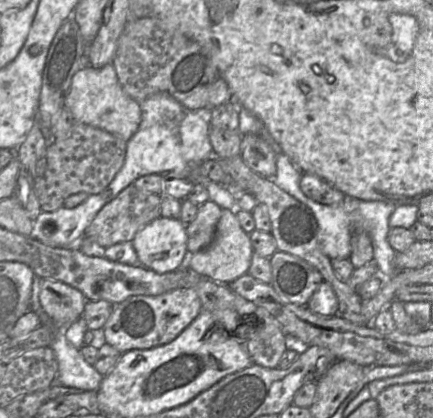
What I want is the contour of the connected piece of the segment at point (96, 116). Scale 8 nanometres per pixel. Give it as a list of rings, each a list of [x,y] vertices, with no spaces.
[[[112,64],[102,68],[89,65],[79,69],[72,78],[64,106],[75,122],[105,130],[126,142],[136,133],[142,120],[139,102],[123,90]]]

